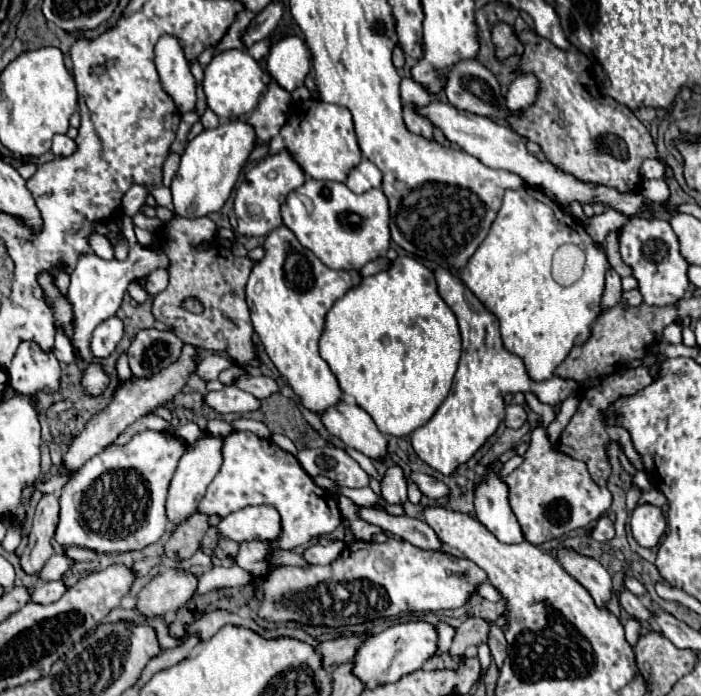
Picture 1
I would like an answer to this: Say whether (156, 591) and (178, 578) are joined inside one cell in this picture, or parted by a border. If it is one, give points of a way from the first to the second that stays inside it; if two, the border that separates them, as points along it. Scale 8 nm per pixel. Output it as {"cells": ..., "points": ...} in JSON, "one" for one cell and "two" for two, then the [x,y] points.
{"cells":"one","points":[[167,583]]}

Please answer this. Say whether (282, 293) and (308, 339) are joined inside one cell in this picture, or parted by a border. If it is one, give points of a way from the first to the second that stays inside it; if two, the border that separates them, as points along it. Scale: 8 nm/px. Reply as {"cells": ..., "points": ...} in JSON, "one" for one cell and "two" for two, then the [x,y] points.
{"cells":"one","points":[[282,304],[298,310]]}

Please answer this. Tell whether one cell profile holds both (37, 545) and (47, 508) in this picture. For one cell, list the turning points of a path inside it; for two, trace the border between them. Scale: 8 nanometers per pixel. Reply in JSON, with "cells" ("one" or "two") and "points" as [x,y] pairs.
{"cells":"one","points":[[39,545]]}

